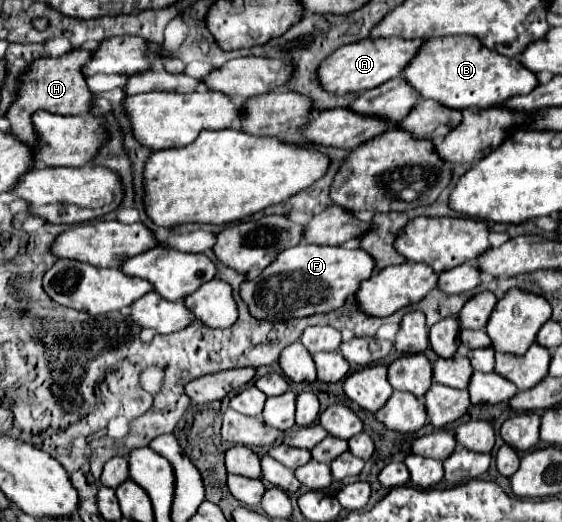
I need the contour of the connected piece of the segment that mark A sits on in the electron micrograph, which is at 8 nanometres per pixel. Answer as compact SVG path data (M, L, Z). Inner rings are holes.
M363 38L361 42L353 42L335 50L325 64L317 70L321 86L333 94L347 94L347 92L365 92L371 88L381 86L383 82L401 76L405 64L415 58L419 48L425 44L425 38L405 40L405 38Z

